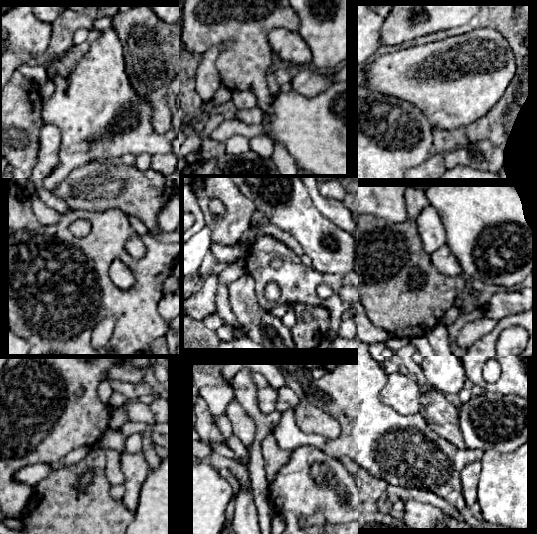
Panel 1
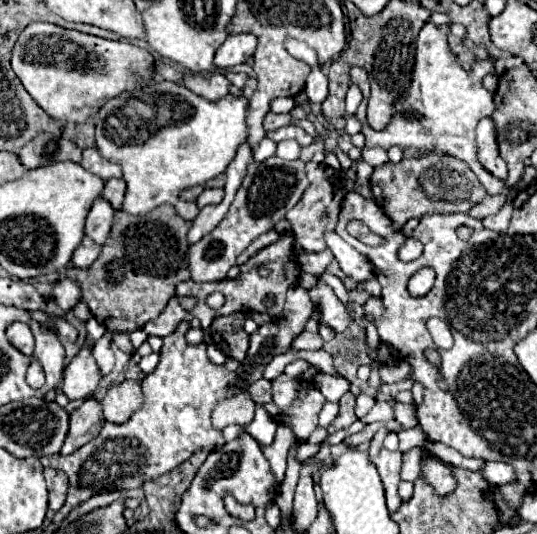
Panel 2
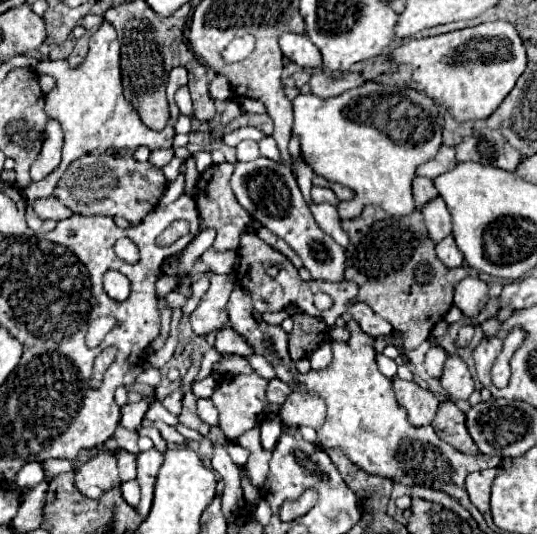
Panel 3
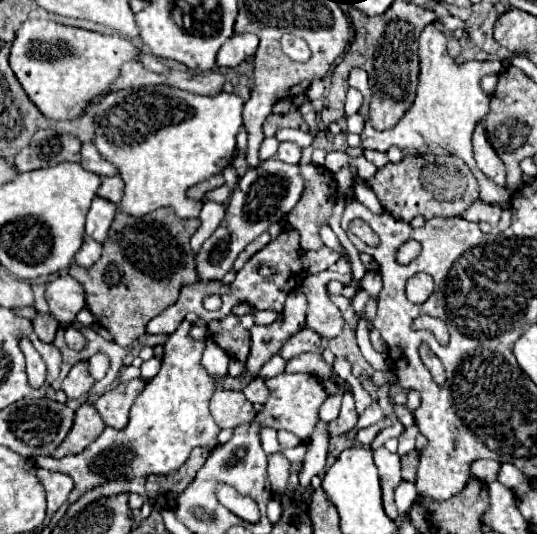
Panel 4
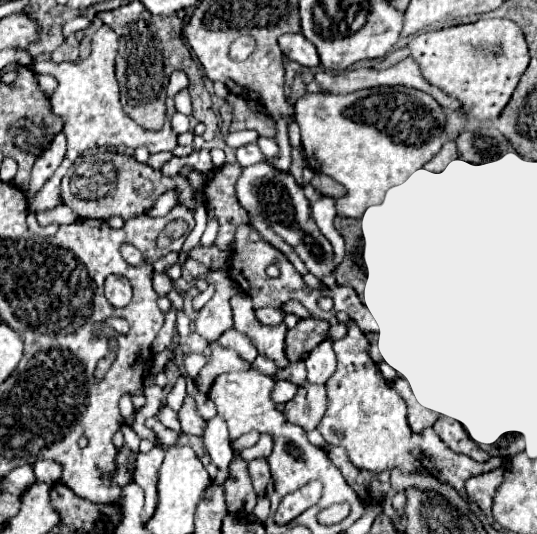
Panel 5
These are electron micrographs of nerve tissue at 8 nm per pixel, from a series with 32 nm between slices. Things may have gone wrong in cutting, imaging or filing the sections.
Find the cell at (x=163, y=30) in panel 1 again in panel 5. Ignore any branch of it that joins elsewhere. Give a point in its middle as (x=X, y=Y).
(x=150, y=48)

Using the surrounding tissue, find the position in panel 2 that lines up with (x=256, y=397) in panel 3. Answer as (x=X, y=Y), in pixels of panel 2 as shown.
(x=280, y=397)

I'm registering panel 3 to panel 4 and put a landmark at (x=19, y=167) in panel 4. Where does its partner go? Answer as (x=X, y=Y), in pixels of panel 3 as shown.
(x=517, y=167)

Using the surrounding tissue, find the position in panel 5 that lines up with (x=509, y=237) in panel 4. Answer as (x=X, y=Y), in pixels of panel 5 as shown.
(x=27, y=237)

